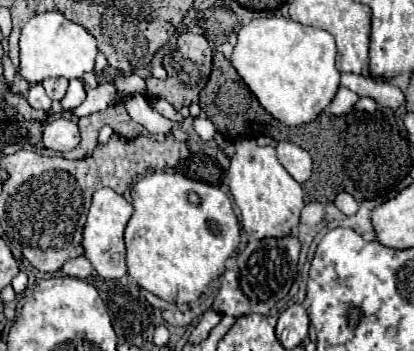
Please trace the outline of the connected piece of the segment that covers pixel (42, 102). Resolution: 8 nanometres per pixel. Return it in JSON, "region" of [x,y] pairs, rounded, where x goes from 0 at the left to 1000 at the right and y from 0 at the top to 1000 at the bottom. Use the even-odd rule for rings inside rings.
{"region":[[[80,239],[80,245],[70,251],[65,291],[70,291],[80,308],[89,308],[89,313],[109,313],[109,319],[123,313],[123,279],[109,268],[109,256],[104,256],[99,239]]]}

